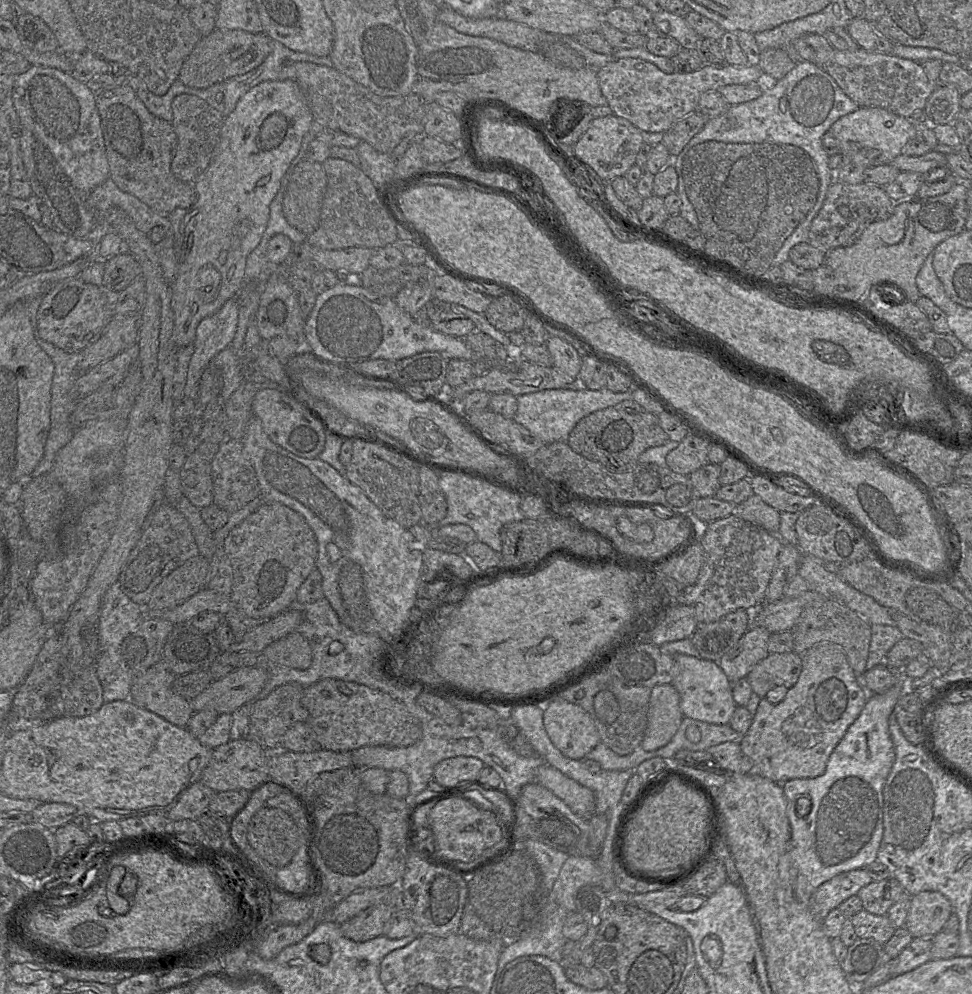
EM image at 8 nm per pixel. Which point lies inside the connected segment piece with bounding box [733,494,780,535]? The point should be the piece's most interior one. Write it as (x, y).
(754, 510)

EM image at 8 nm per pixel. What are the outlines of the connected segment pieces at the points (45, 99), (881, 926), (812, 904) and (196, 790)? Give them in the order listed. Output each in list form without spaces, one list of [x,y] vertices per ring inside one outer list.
[[[31,65],[13,85],[13,106],[21,128],[30,130],[52,153],[80,194],[89,194],[110,177],[95,93],[71,73]]]
[[[864,908],[850,917],[859,938],[872,938],[884,945],[893,935],[896,927],[888,915],[875,915]]]
[[[855,869],[840,873],[821,884],[809,900],[809,907],[814,917],[824,921],[829,912],[843,901],[872,882],[865,869]]]
[[[197,781],[179,798],[174,807],[167,812],[170,822],[182,819],[197,820],[202,812],[208,809],[215,791]]]

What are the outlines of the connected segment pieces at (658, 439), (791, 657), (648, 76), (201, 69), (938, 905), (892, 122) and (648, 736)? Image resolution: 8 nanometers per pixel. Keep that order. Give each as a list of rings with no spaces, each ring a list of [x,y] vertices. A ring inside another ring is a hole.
[[[628,399],[580,419],[570,432],[567,443],[576,453],[601,463],[611,472],[623,473],[636,467],[644,451],[668,441],[669,436],[661,428],[658,416]]]
[[[791,651],[786,653],[769,653],[757,663],[745,677],[752,691],[761,699],[768,699],[769,691],[785,692],[792,688],[802,670],[801,655]]]
[[[620,58],[597,71],[601,91],[613,114],[628,120],[642,132],[666,132],[679,120],[694,113],[700,96],[732,84],[769,82],[759,65],[705,65],[689,72],[667,74],[655,64],[640,58]]]
[[[214,29],[199,40],[185,59],[179,71],[178,80],[191,88],[207,88],[257,68],[270,52],[270,38],[264,33]]]
[[[922,891],[911,898],[905,927],[918,937],[934,937],[953,913],[949,899],[939,891]]]
[[[860,107],[848,113],[832,124],[829,133],[839,142],[843,157],[840,168],[835,172],[835,180],[851,185],[864,182],[865,170],[891,164],[916,135],[909,119],[879,107]]]
[[[654,686],[648,703],[647,726],[641,747],[645,751],[654,751],[667,745],[678,731],[682,719],[680,698],[674,686]]]

